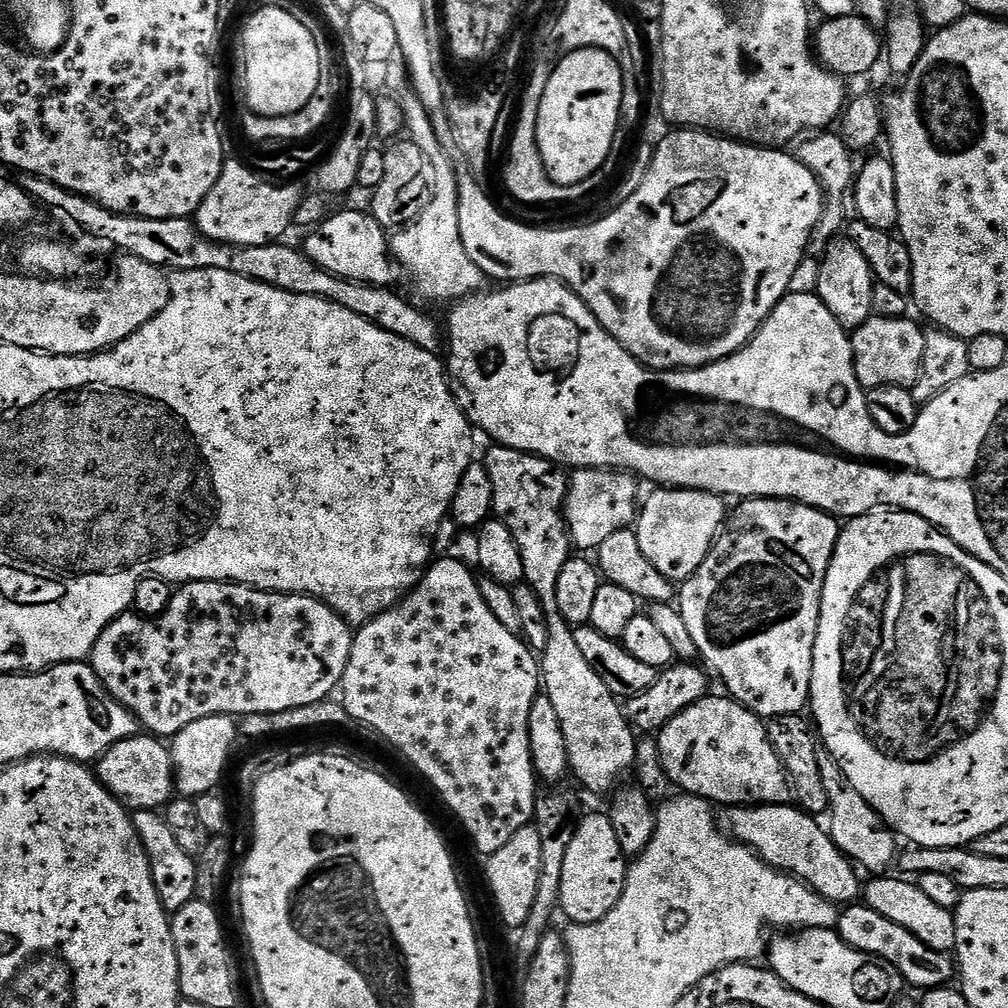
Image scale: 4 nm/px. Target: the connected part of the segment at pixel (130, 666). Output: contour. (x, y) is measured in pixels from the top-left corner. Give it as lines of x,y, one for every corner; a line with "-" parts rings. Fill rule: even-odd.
193,580
173,591
170,606
166,606
161,616
149,618
139,614
125,614
117,620
111,620
106,630
98,634
98,642
94,642
90,663
102,686
106,686
108,693
122,706
126,706
130,714
134,714
137,725
145,733
157,738
171,738
186,730
190,722
198,722
198,718
211,716
239,718
250,714
274,714
329,699
339,689
340,679
346,674
346,662
350,662
353,635
353,629
343,616
339,616
333,608
326,606
320,600
315,600
313,596
266,592
259,588
249,588
246,584
234,584
223,580

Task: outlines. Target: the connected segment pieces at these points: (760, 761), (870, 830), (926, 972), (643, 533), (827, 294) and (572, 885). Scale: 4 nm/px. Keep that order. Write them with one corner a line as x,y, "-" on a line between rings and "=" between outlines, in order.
709,694
682,710
660,729
658,743
661,766
681,793
700,796
716,806
789,803
784,767
770,746
765,721
727,695
=
827,750
818,751
818,774
822,774
822,786
828,799
826,816
829,820
826,820
826,831
838,846
838,850
842,850
842,854
847,856
853,865
872,872
868,874
887,873
891,869
888,867
891,864
893,867
898,856
897,833
872,809
870,802
866,802
866,798
862,798
862,794
858,794
858,790
850,786
846,774
842,774
842,766
838,766
838,762
832,759
=
863,902
853,903
841,911
838,931
845,942
854,946
854,950
862,950
890,962
890,966
898,969
911,987
913,984
919,990
942,988
951,981
948,980
951,976
953,979
954,964
945,953
935,952
933,948
914,938
910,930
902,930
902,926
890,922
890,918
882,918
882,914
870,910
=
657,487
648,496
648,508
641,507
634,521
634,531
642,554
666,579
689,580
702,566
706,554
726,523
725,501
712,492
693,488
=
841,234
824,245
824,251
819,257
818,286
815,295
838,318
840,325
846,330
855,330
862,322
872,316
872,291
876,285
876,278
870,270
870,262
866,262
862,250
850,242
847,235
=
601,811
583,816
572,829
570,846
562,862
559,911
565,912
572,924
593,924
606,918
614,910
628,876
626,857
622,846
618,846
618,834
614,834
608,815

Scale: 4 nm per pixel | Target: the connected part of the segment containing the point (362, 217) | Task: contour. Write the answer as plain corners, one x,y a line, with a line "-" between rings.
367,211
339,212
329,216
317,228
307,233
308,241
302,244
304,255
322,270
338,278
363,284
391,285
394,261
390,255
390,240
385,228

